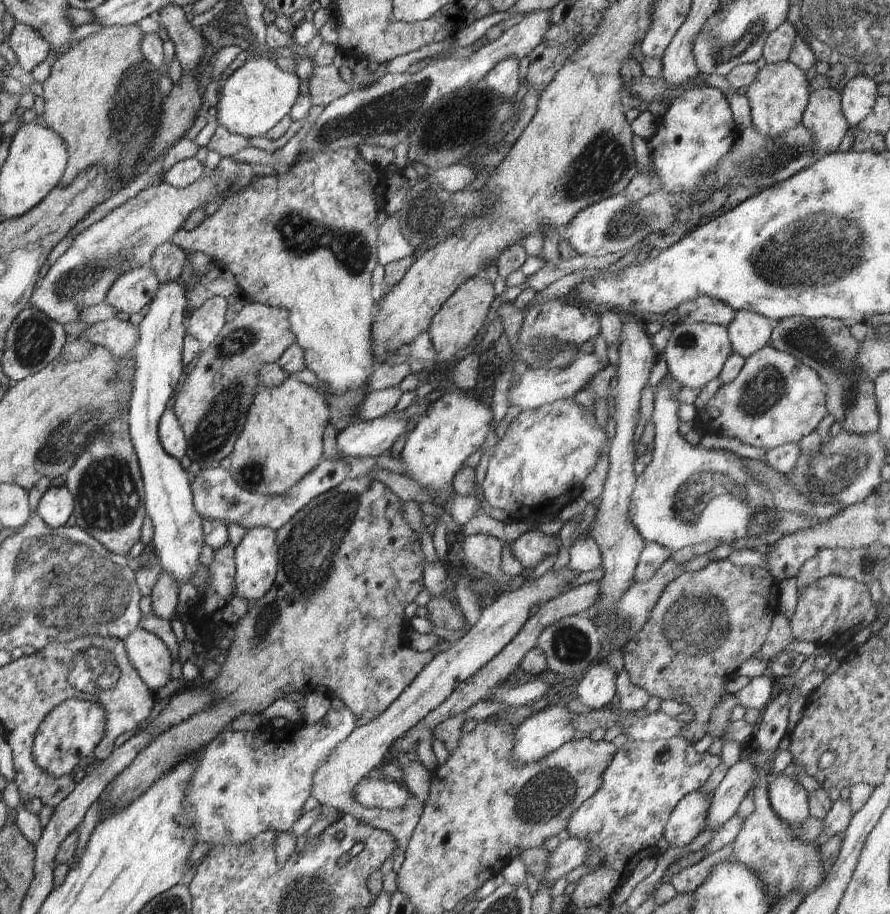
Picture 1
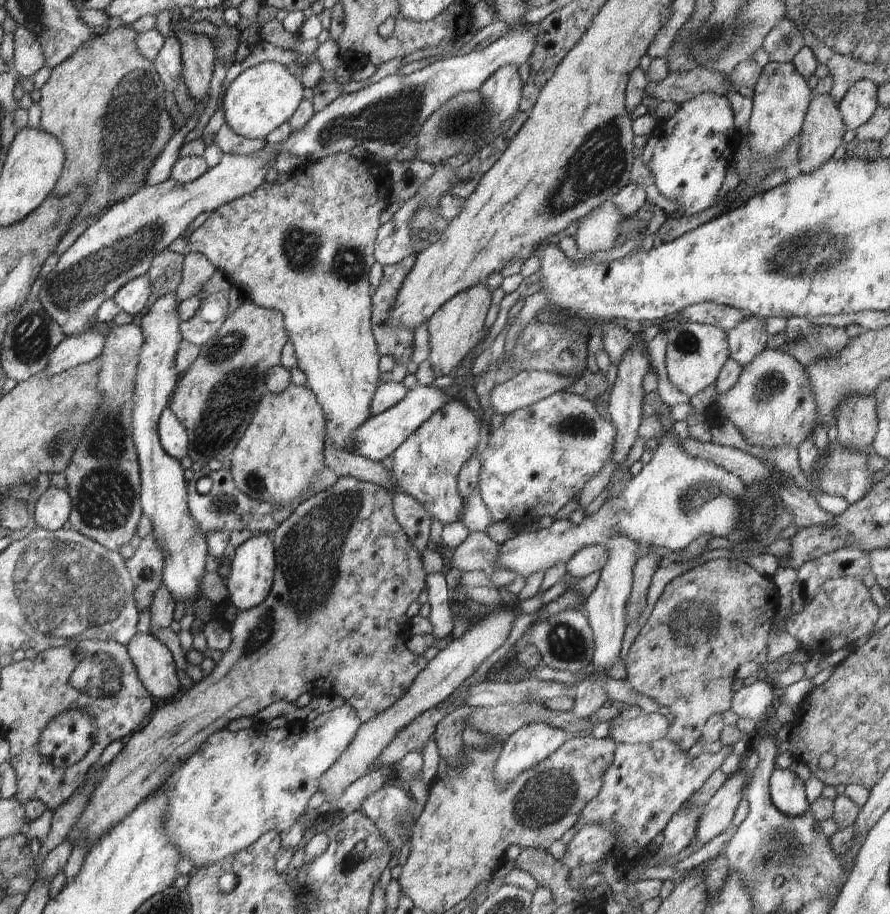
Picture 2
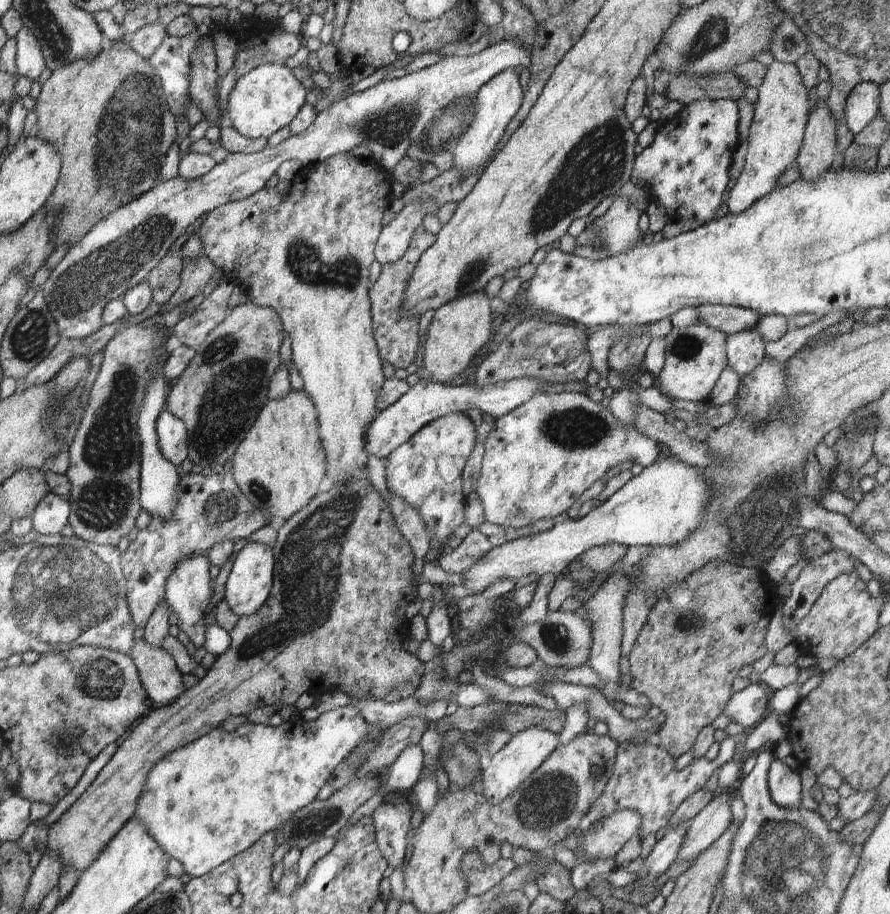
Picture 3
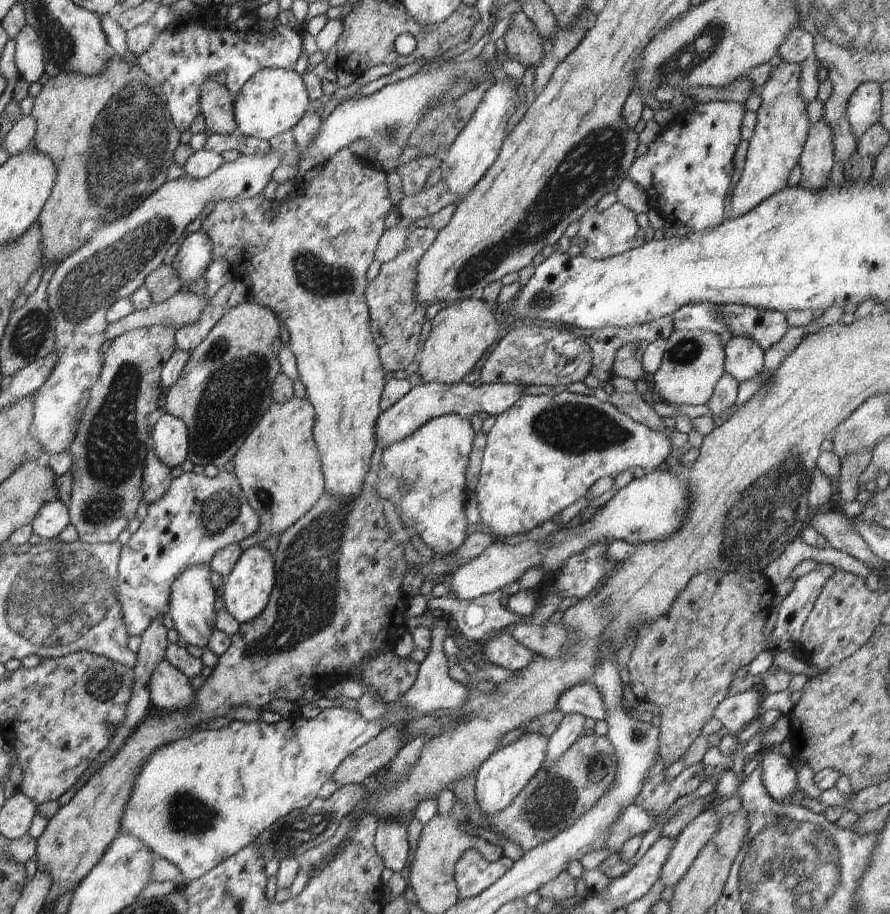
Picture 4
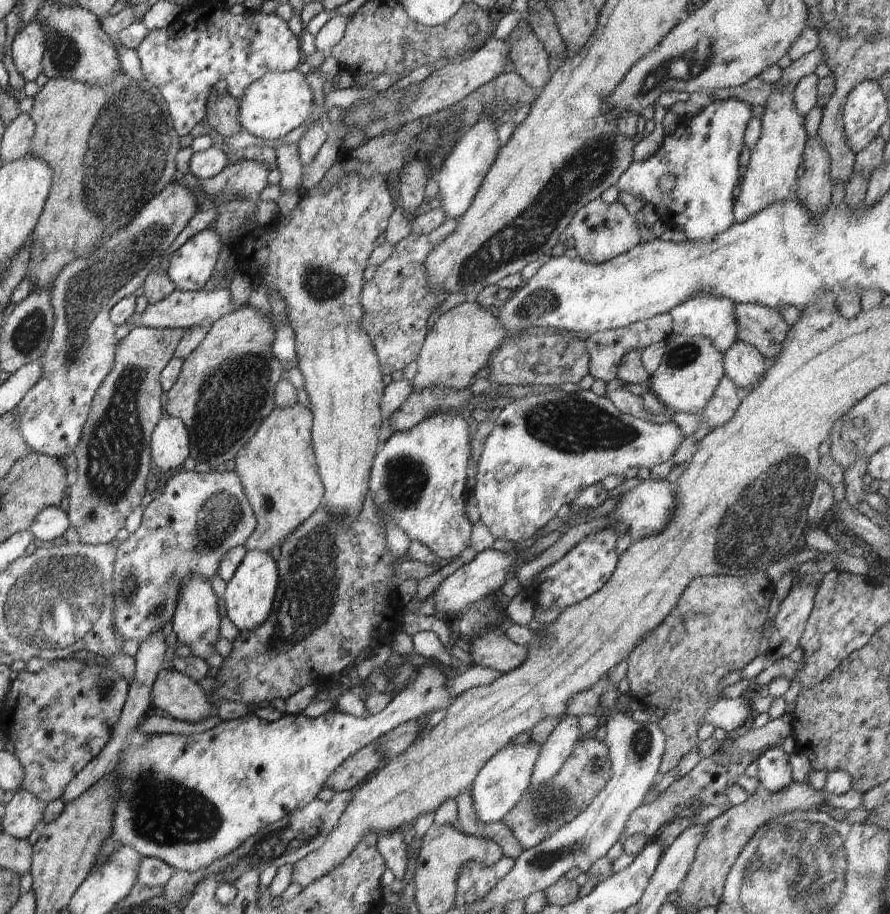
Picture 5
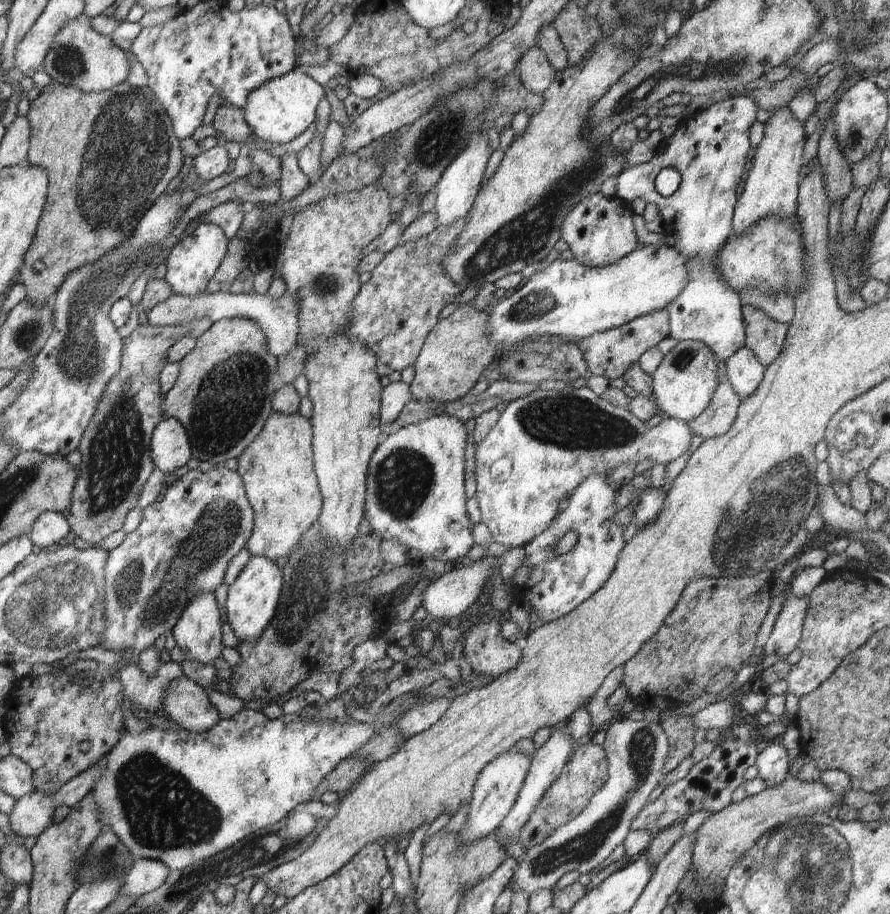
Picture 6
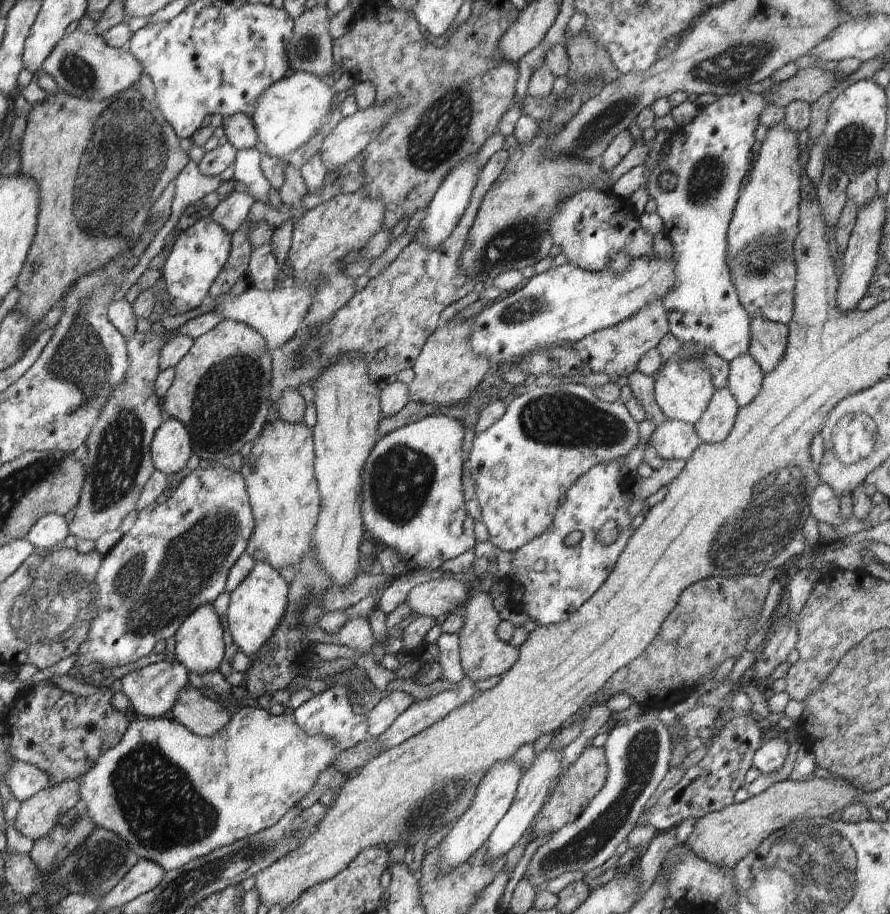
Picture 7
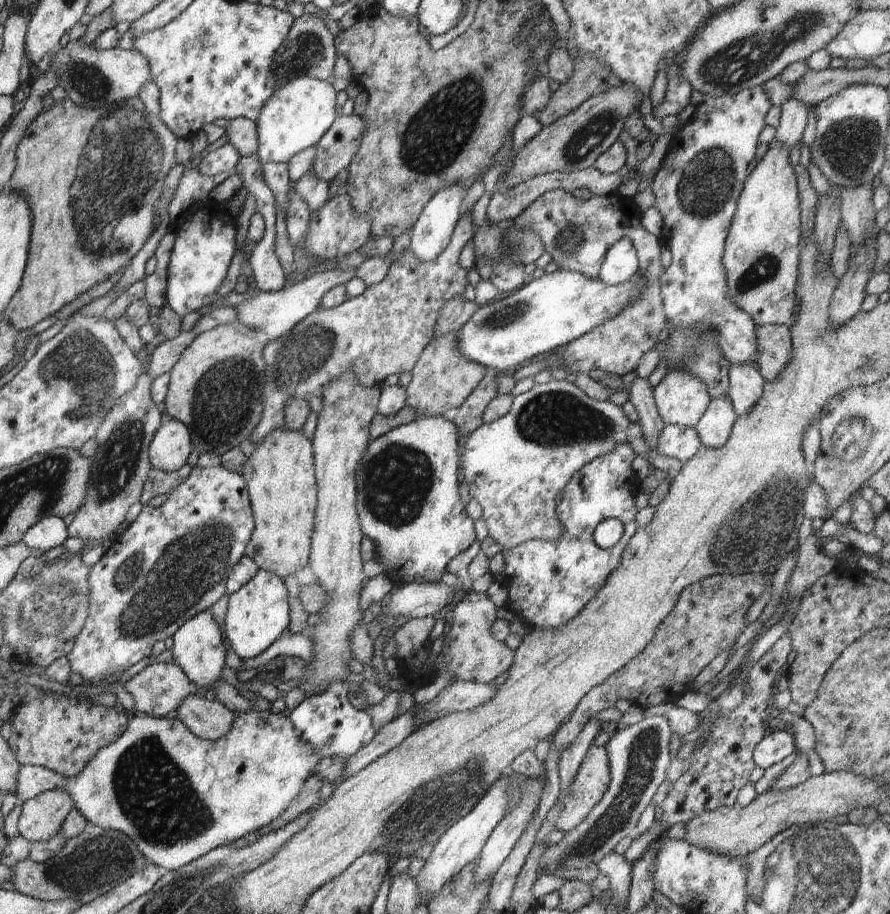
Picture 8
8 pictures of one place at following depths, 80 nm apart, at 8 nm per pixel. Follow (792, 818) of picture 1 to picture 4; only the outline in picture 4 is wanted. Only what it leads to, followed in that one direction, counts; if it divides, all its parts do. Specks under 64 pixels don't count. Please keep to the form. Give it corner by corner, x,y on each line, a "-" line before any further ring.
771,748
762,752
762,780
768,794
780,802
789,802
798,794
796,771
791,765
792,759
786,758

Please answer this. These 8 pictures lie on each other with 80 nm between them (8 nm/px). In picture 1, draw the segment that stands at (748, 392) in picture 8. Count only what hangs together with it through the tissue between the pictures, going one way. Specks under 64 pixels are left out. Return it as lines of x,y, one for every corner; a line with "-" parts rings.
737,311
728,326
733,352
745,360
770,342
772,321
754,311

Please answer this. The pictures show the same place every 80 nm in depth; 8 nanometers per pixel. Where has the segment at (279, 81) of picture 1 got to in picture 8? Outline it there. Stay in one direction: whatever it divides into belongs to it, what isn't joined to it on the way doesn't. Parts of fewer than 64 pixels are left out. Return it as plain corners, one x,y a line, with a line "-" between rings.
310,75
295,76
274,89
255,122
260,162
287,164
292,156
314,146
336,120
336,93
329,80
318,80

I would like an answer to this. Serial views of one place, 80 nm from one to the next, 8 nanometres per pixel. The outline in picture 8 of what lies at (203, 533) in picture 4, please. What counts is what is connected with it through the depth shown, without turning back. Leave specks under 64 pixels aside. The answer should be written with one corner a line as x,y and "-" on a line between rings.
218,465
217,467
200,468
198,466
191,469
184,482
181,482
172,492
168,499
159,507
144,505
136,520
124,531
122,535
117,535
110,548
104,552
102,558
91,568
89,574
90,596
89,596
89,617
85,620
85,625
79,632
73,649
67,656
70,660
71,672
80,674
86,684
101,684
106,678
118,672
124,672
142,658
151,655
152,646
158,640
164,640
173,634
195,614
210,609
211,606
226,594
225,586
227,578
231,575
234,565
245,555
245,548
249,538
252,536
255,527
253,510
249,499
249,492
245,478
238,473
230,472
227,468

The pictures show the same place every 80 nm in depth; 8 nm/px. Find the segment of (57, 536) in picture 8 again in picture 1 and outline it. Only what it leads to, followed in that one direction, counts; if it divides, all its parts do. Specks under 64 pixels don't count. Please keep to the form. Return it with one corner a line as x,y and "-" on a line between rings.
65,486
48,487
37,506
41,519
52,528
64,526
73,512
73,496

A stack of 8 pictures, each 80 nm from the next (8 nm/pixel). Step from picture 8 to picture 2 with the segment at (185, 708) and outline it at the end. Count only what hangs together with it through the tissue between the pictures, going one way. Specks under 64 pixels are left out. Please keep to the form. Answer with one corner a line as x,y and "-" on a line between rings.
137,632
125,646
135,664
140,682
154,700
177,697
182,685
176,675
172,653
150,633

